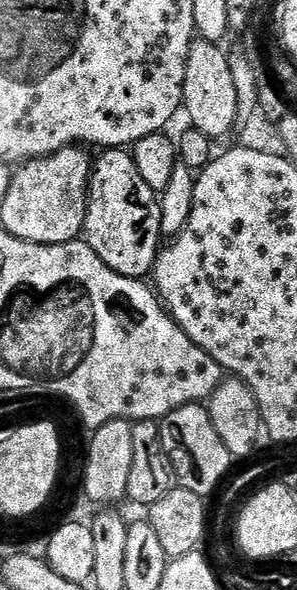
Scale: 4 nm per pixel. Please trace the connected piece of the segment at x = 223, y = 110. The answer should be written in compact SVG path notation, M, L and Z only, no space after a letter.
M195 39L187 51L183 109L189 112L188 124L211 139L227 136L238 124L235 79L231 79L229 53L221 48L218 42Z

